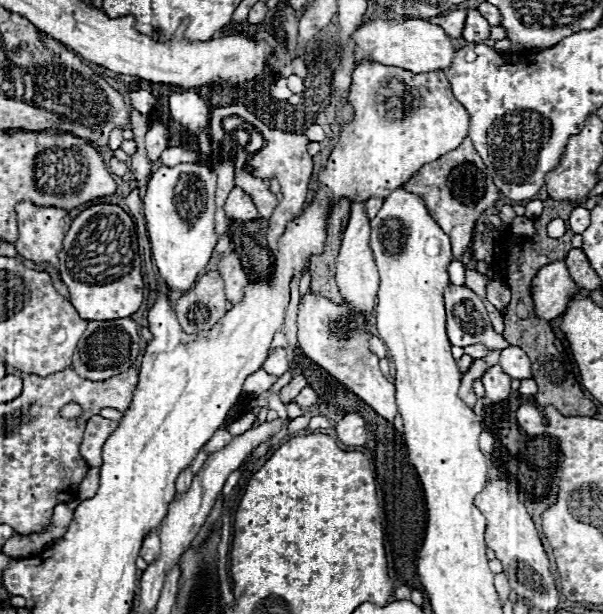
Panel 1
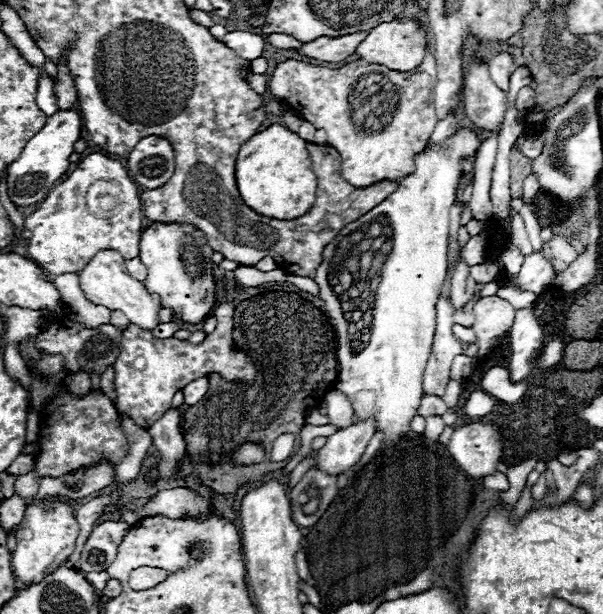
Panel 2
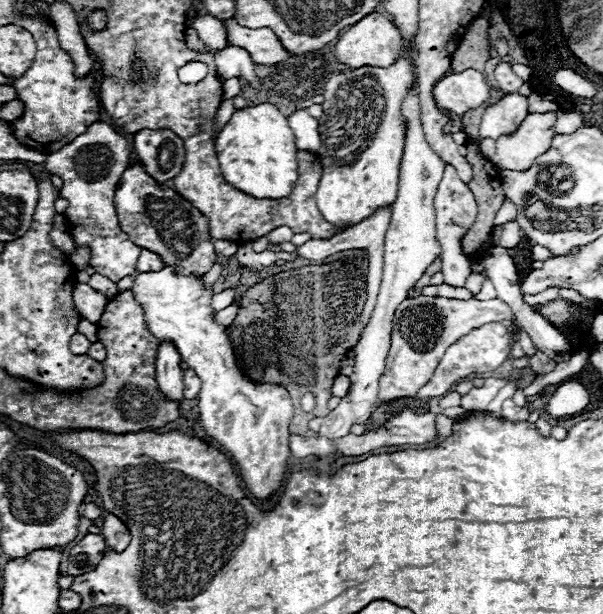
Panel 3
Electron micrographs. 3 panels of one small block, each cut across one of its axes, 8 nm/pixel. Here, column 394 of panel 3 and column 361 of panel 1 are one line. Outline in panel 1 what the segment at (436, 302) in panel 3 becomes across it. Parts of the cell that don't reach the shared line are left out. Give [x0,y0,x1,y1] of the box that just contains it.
[298,290,396,422]

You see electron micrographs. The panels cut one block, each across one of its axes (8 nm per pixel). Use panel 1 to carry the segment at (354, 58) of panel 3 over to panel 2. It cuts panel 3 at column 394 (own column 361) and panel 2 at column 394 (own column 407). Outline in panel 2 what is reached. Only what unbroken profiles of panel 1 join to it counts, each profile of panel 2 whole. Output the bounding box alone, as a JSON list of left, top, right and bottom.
[356,20,426,72]

